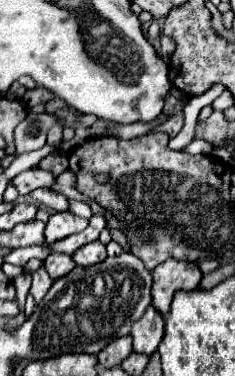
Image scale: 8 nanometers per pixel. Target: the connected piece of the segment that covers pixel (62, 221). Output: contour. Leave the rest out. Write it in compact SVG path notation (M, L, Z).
M57 212L49 218L47 226L45 226L45 240L47 242L55 242L55 240L61 240L65 236L71 236L71 234L77 234L81 230L87 228L87 220L81 218L81 216L75 216L71 212Z

